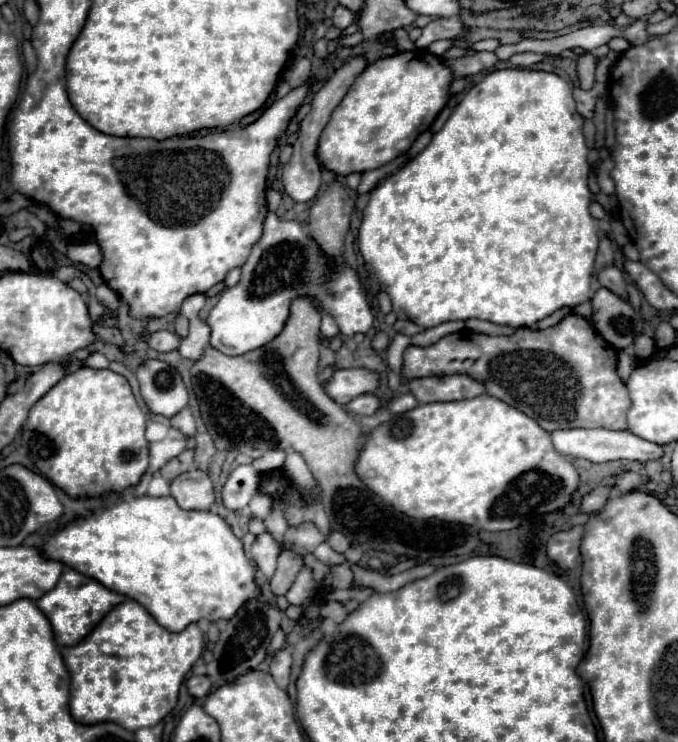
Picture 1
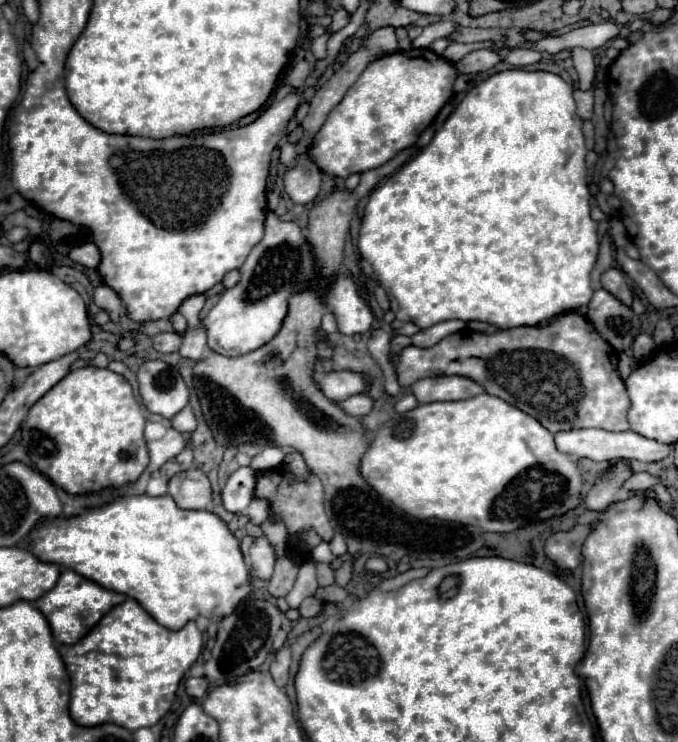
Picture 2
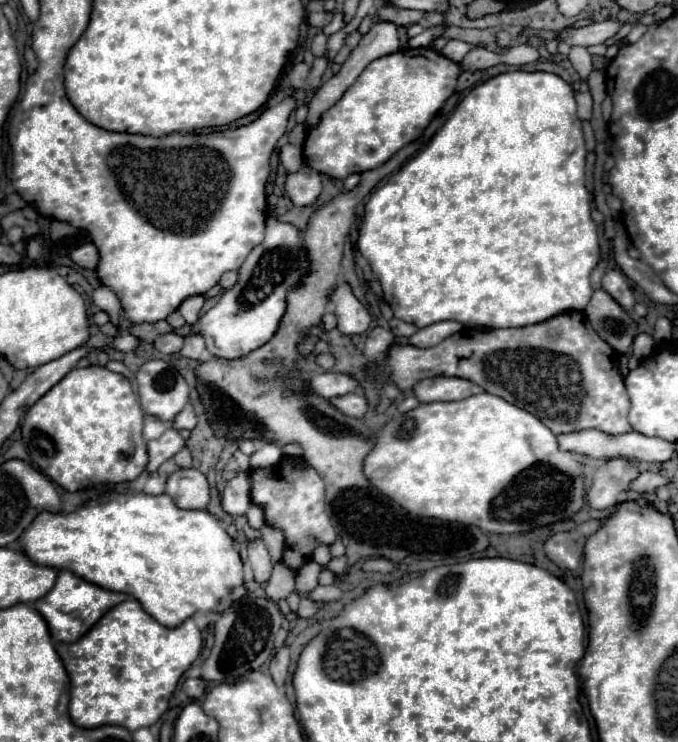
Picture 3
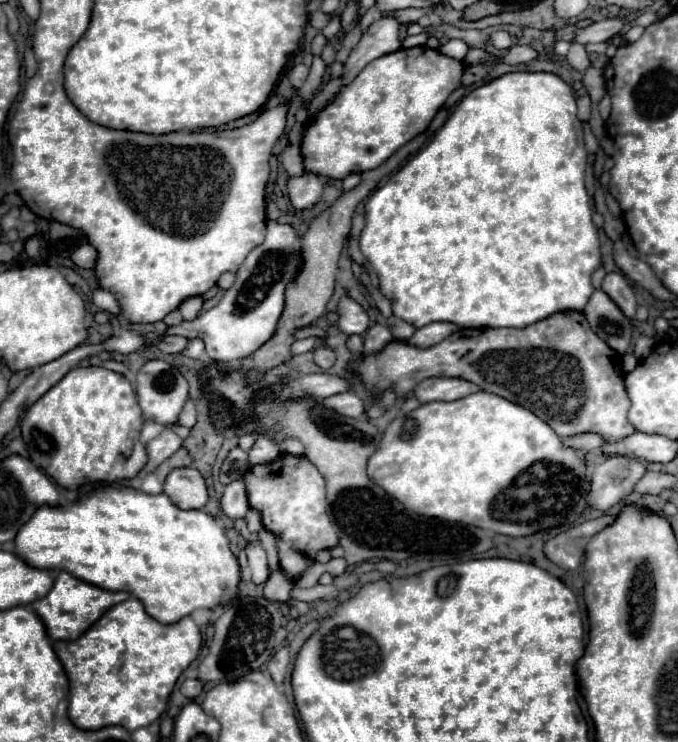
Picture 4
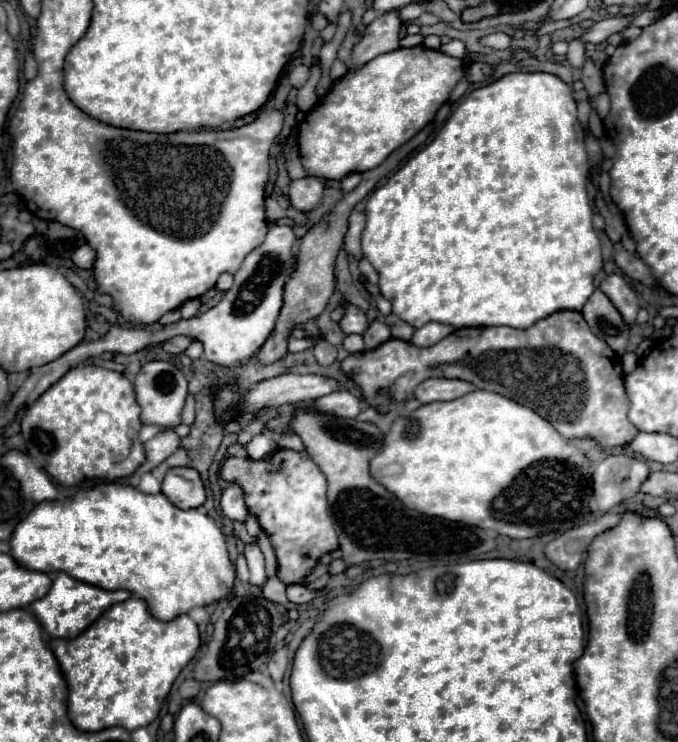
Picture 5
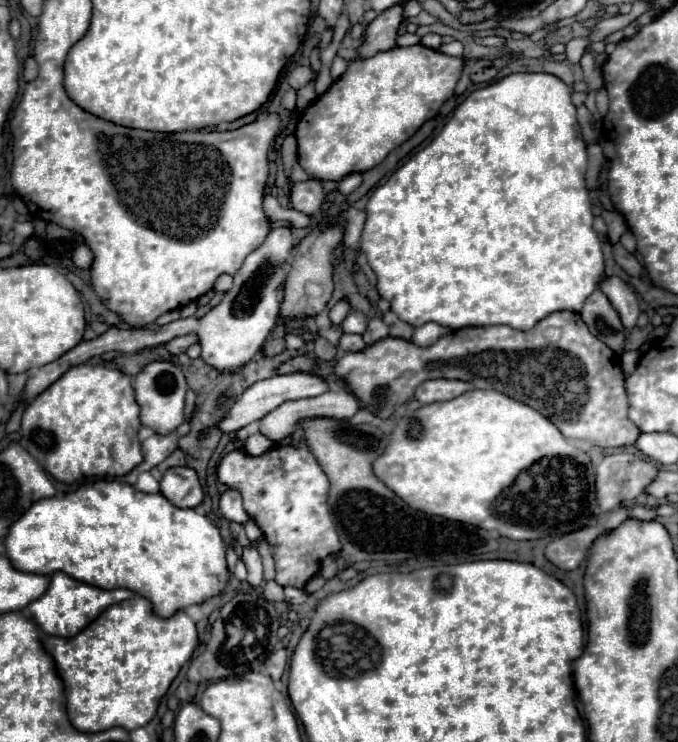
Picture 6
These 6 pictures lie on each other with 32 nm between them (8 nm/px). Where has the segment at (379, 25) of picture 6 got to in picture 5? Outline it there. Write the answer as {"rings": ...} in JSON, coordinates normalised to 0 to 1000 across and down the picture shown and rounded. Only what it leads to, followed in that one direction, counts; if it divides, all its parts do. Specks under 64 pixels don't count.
{"rings":[[[584,13],[569,16],[563,22],[558,22],[534,46],[534,54],[522,62],[519,78],[513,84],[516,94],[525,94],[531,89],[537,89],[540,84],[546,84],[549,78],[587,67],[590,65],[590,51],[587,51],[587,40],[590,40],[590,24],[584,19]]]}

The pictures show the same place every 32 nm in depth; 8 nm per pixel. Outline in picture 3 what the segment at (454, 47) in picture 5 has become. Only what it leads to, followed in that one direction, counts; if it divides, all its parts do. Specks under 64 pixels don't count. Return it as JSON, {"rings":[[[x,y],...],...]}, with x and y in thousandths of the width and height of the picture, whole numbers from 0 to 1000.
{"rings":[[[664,54],[661,59],[658,59],[658,65],[652,67],[652,73],[658,75],[658,78],[664,78],[664,81],[670,81],[670,84],[678,84],[693,67],[699,67],[702,62],[699,59],[684,59],[684,57],[678,57],[678,54]]]}

